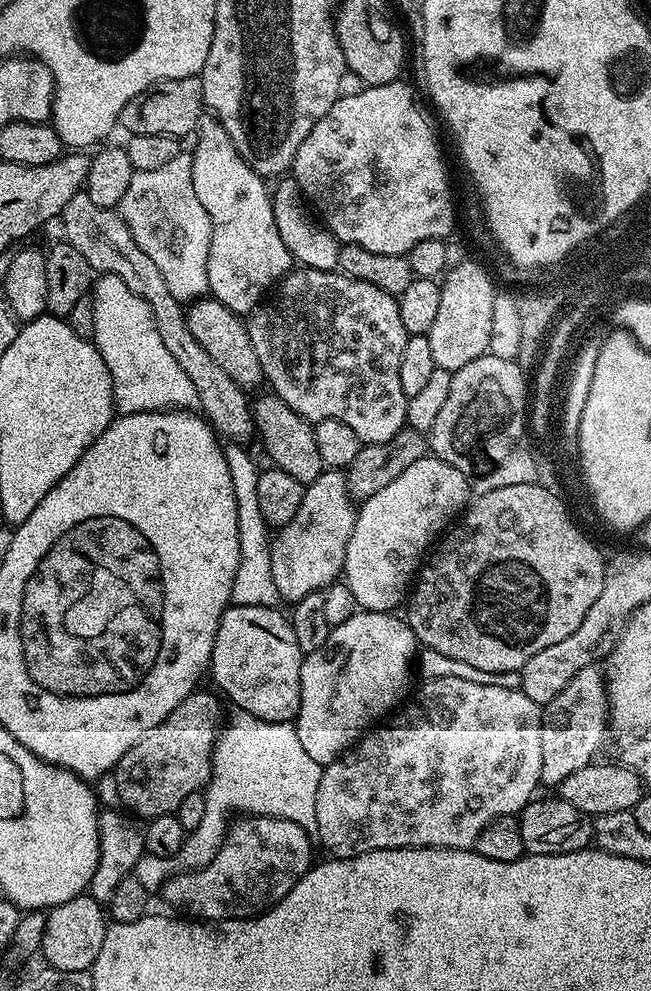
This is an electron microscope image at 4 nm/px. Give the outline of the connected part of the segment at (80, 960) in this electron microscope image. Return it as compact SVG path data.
M85 894L70 898L70 902L62 902L46 915L46 930L42 934L39 955L44 956L44 964L49 968L57 968L63 972L88 972L92 963L98 958L98 950L102 950L102 938L106 934L106 912L95 897Z

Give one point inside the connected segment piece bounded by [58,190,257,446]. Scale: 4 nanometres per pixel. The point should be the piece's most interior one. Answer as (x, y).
(98, 233)

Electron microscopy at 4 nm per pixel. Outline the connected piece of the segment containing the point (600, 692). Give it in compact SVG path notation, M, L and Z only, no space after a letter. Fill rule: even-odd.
M593 666L578 670L574 678L549 704L543 705L542 715L542 774L541 785L559 786L574 770L582 770L597 759L596 751L604 740L604 731L609 731L608 690L604 686L604 674Z

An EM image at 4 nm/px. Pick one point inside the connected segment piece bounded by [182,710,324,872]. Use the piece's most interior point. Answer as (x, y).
(259, 768)

